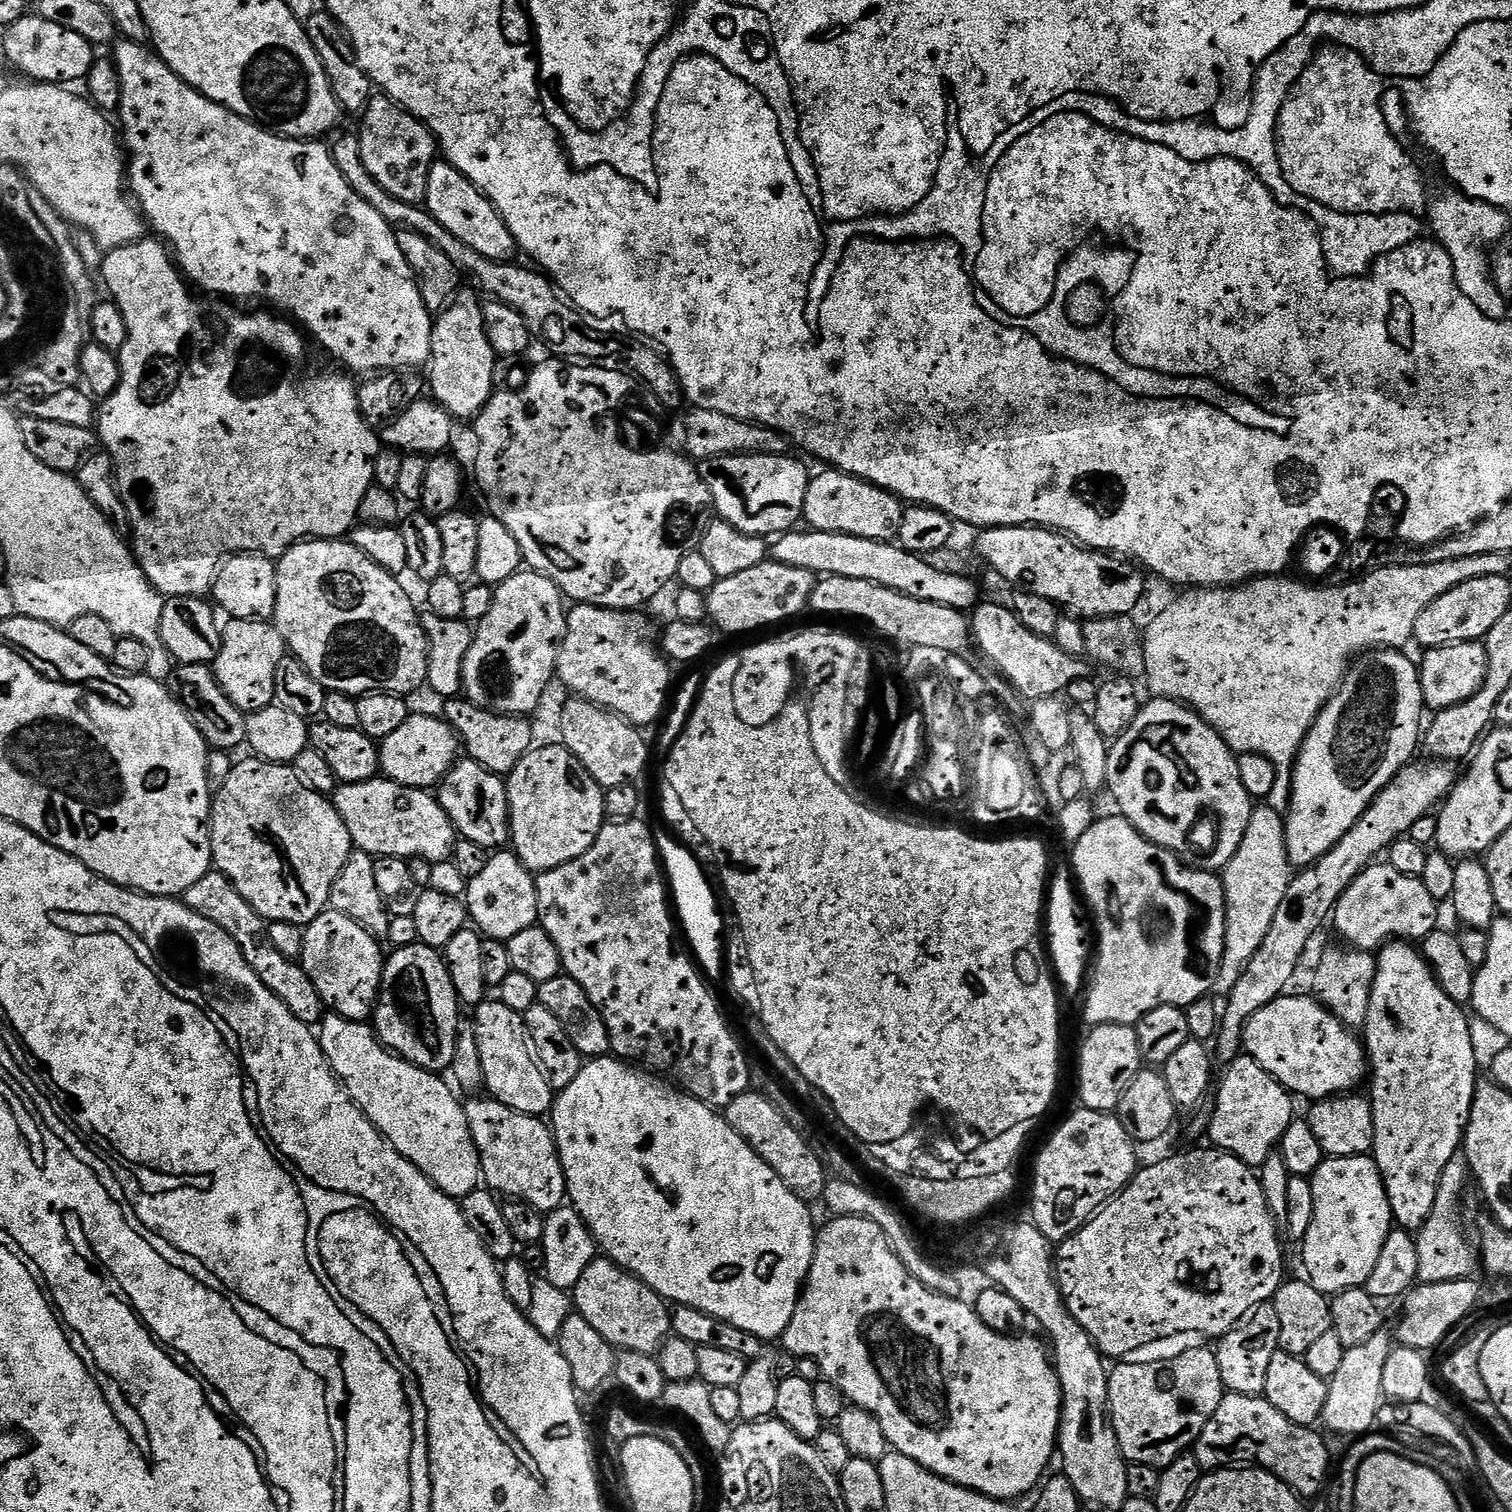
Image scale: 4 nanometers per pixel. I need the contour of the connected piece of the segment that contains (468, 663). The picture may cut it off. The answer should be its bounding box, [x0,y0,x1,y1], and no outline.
[461,570,568,717]

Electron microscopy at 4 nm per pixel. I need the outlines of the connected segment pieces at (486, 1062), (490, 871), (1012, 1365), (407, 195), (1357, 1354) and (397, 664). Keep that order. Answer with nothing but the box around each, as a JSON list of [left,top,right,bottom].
[[475,998,554,1117],[464,850,538,942],[782,1216,1062,1501],[359,94,438,205],[1322,1331,1394,1438],[274,538,429,697]]

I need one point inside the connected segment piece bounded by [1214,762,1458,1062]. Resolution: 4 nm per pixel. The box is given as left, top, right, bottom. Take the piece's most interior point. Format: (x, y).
(1312, 894)

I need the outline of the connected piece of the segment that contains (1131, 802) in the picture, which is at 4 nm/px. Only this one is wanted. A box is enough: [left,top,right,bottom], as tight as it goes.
[1107,698,1254,873]

